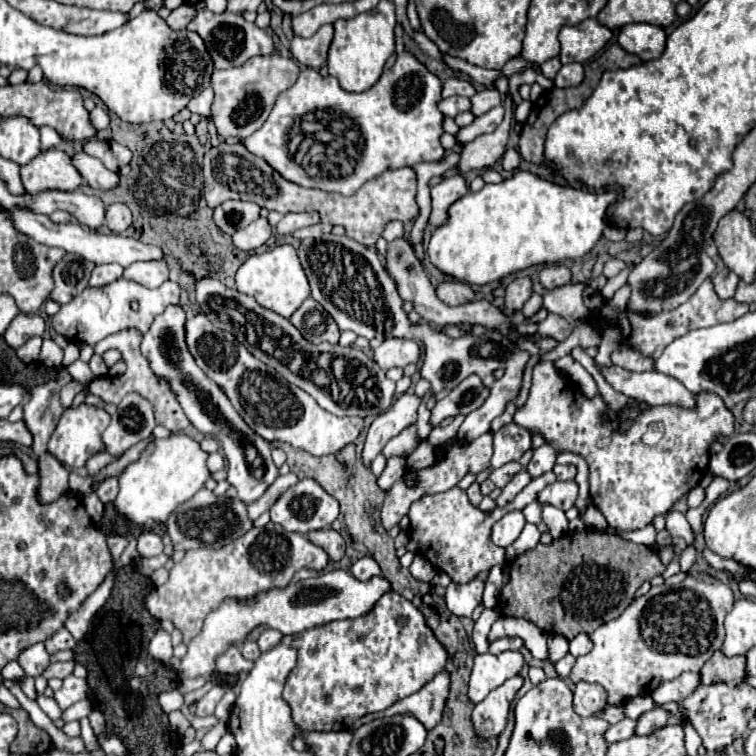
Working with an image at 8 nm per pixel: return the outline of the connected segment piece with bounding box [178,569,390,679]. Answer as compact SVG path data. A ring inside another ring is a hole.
M334 569L314 579L290 583L284 589L270 589L266 593L258 593L258 597L246 601L226 599L222 601L222 605L218 605L218 609L208 613L202 631L188 643L188 653L182 657L178 675L180 679L194 679L212 673L216 669L218 653L224 653L232 645L244 643L248 633L252 633L258 625L278 629L282 635L302 633L314 625L366 615L386 591L390 591L390 583L384 577L358 581L350 571Z

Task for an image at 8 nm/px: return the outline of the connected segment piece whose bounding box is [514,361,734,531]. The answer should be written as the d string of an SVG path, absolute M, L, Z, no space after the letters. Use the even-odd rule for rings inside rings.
M536 361L528 401L522 409L516 411L514 423L528 431L538 431L540 435L544 435L544 439L558 453L572 451L586 459L592 485L590 495L594 499L594 505L602 511L608 525L620 531L636 531L646 527L656 515L666 513L682 495L688 495L708 471L708 447L718 439L718 435L728 437L734 431L734 415L716 393L700 393L694 409L678 409L678 405L648 407L640 411L630 427L624 431L620 431L620 421L612 419L608 411L610 409L602 395L588 399L582 389L574 381L570 381L570 377L562 375L562 371L554 367L552 361ZM650 425L664 425L664 435L656 445L642 443L642 435L648 431Z

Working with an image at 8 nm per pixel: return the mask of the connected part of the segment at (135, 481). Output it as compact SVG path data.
M170 435L168 439L156 439L136 463L130 463L120 475L120 491L114 499L116 509L134 525L166 523L170 513L178 505L186 503L198 493L210 471L206 467L206 453L200 445L186 435Z

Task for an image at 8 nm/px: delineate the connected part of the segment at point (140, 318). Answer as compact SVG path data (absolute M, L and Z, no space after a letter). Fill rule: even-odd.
M120 277L114 283L98 287L98 289L84 289L70 303L62 305L62 309L52 317L52 327L56 329L56 333L64 335L66 339L74 343L88 343L94 347L104 337L124 331L124 329L138 327L142 333L146 333L146 329L150 329L158 313L164 313L168 305L178 303L178 295L180 295L180 287L174 281L166 281L156 289L148 289L144 285L138 285L134 281ZM132 301L140 303L138 311L130 309Z

